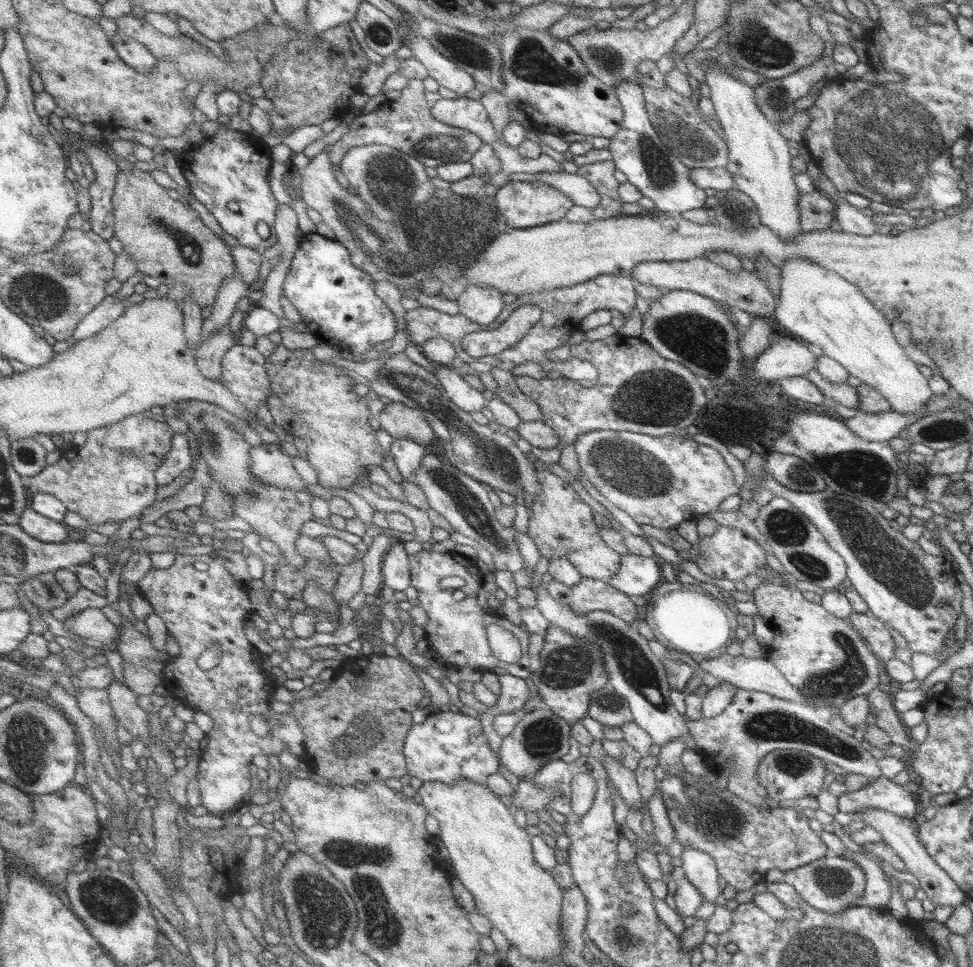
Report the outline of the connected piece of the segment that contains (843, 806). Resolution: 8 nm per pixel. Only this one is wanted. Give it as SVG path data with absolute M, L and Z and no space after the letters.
M882 776L860 790L847 791L837 799L840 812L854 813L861 808L870 807L912 819L916 811L920 811L917 795Z

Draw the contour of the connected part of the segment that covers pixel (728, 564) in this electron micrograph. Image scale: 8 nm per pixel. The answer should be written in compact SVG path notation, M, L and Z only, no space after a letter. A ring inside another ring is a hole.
M721 526L718 527L714 534L700 538L695 563L700 567L707 579L728 579L733 583L742 583L749 574L757 572L763 566L767 566L767 557L769 555L756 539L742 534L740 529ZM735 532L738 532L738 534L735 534Z

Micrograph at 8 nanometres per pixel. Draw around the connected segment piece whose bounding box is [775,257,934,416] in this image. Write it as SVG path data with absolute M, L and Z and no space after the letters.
M802 257L789 258L787 261L782 264L779 301L775 308L776 320L782 333L804 344L808 342L812 346L818 346L824 356L839 362L850 376L856 376L863 384L880 391L890 403L890 411L902 416L920 414L934 394L928 386L928 378L918 370L916 362L908 358L903 347L894 338L891 323L856 286L846 282L838 274L806 262Z

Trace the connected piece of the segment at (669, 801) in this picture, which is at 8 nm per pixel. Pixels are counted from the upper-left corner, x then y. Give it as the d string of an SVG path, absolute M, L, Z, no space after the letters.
M686 772L678 773L678 776L666 775L657 782L657 785L675 830L675 840L684 847L692 847L709 854L716 861L719 876L722 876L726 884L733 886L737 891L752 889L754 884L765 880L766 873L770 870L786 872L830 855L819 833L808 826L808 817L792 807L771 808L768 805L748 804L728 792L721 781L714 784L705 783L700 781L698 776Z

